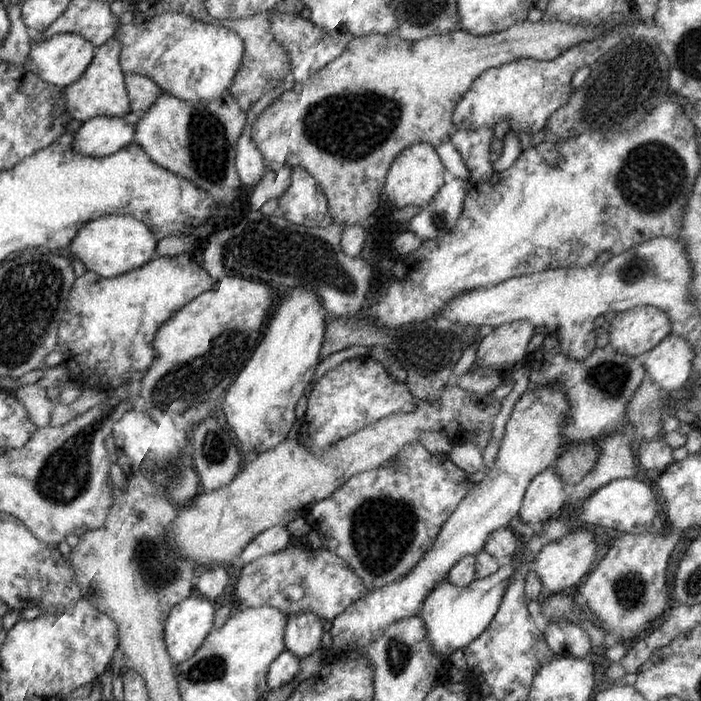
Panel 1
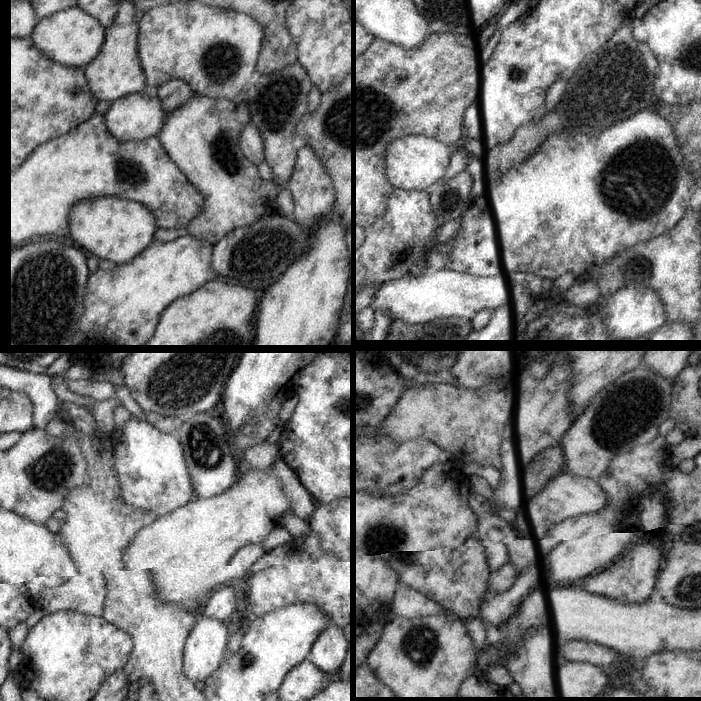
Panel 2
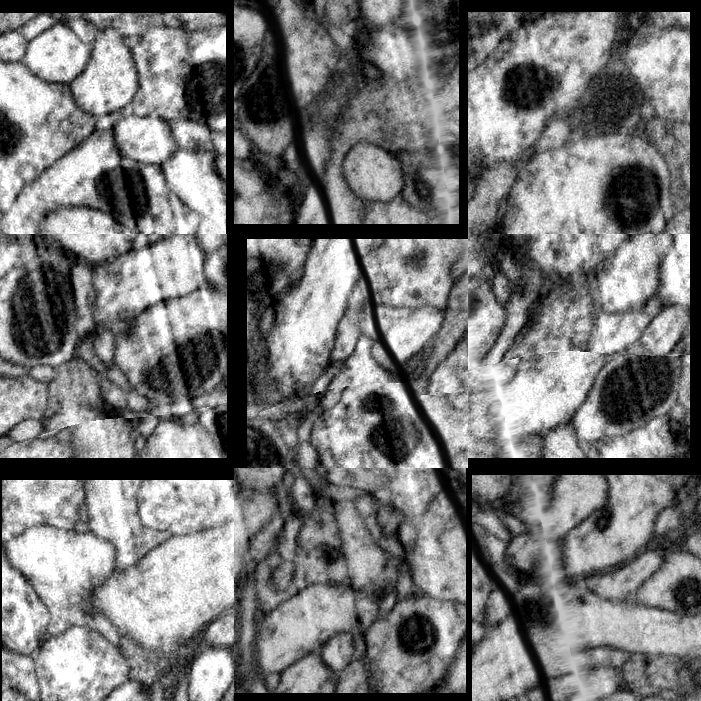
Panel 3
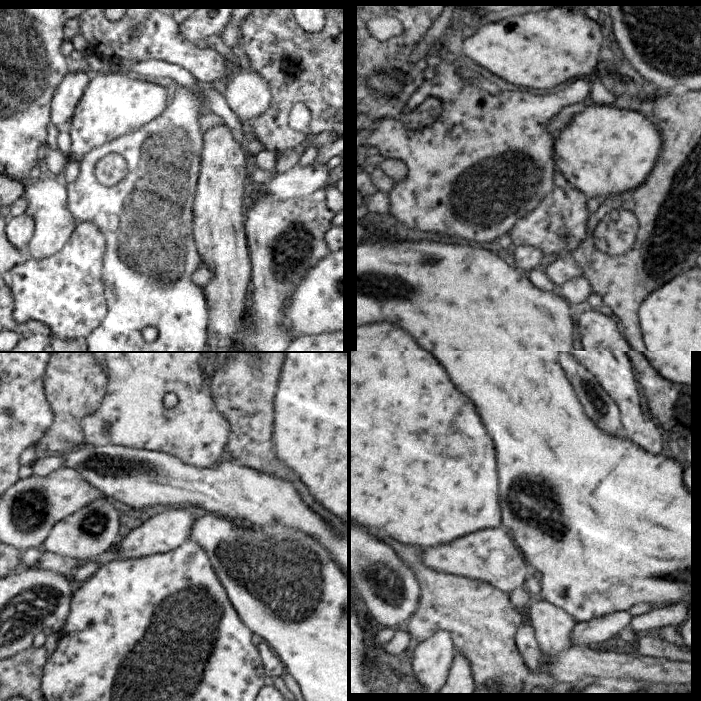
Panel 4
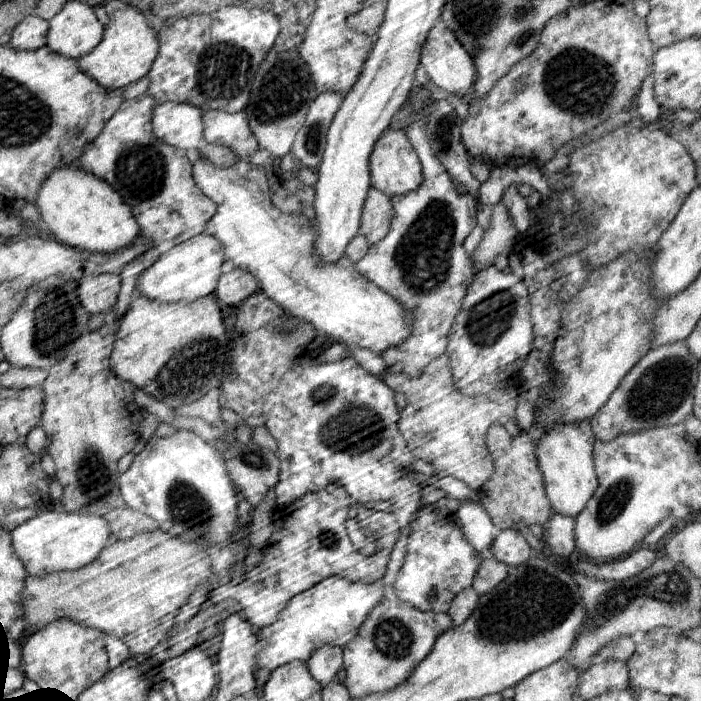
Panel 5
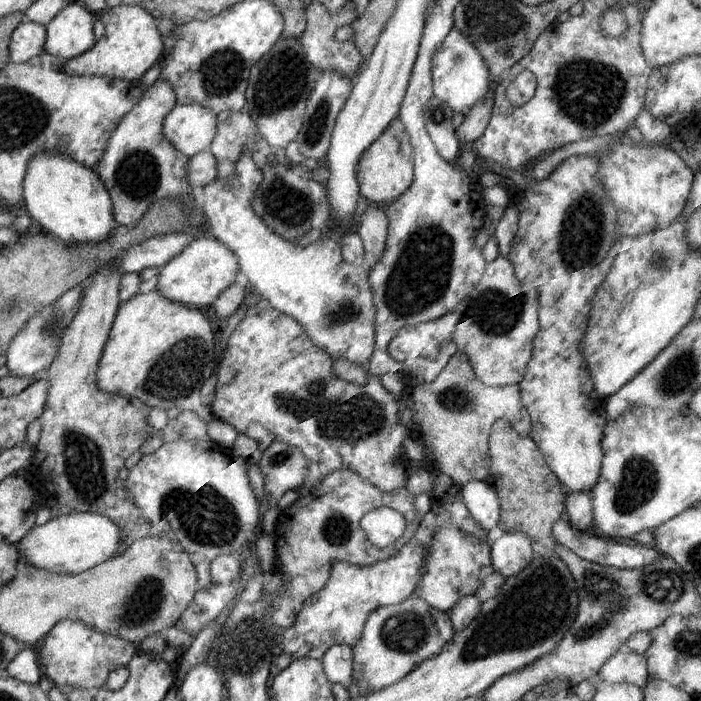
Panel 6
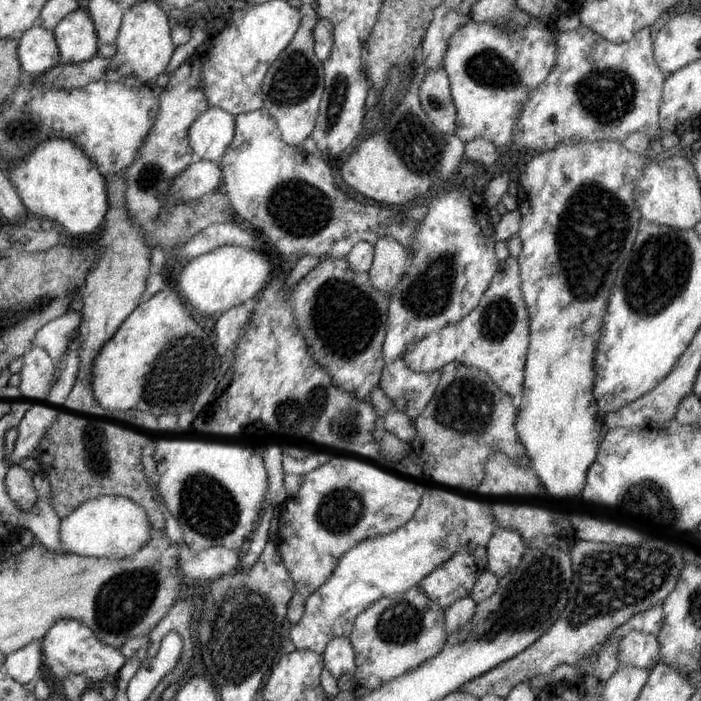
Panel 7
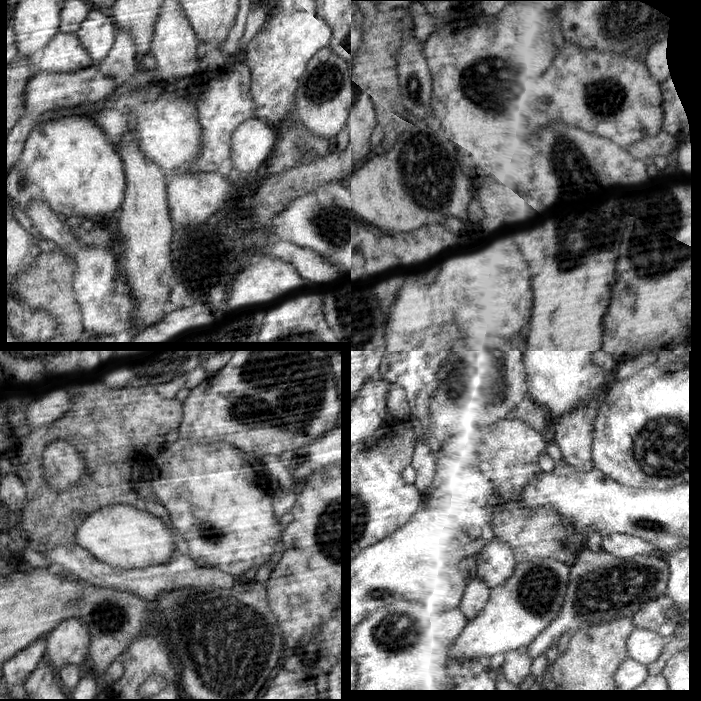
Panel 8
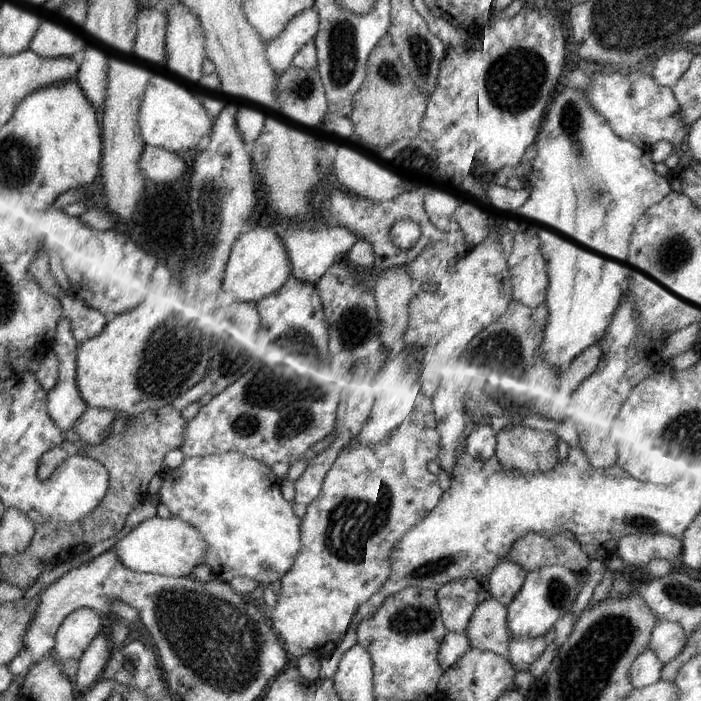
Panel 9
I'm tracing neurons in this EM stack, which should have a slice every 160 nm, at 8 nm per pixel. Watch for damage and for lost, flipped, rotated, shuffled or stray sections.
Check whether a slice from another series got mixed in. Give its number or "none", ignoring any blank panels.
4

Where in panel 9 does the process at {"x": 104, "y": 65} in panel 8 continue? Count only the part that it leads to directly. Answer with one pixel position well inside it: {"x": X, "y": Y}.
{"x": 94, "y": 66}

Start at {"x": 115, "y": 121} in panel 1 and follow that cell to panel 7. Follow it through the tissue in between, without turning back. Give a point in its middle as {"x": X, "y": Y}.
{"x": 210, "y": 136}

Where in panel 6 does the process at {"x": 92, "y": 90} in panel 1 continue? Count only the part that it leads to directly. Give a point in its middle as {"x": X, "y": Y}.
{"x": 132, "y": 45}

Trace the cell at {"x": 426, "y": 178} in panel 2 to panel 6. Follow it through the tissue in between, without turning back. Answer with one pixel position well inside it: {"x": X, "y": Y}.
{"x": 386, "y": 169}

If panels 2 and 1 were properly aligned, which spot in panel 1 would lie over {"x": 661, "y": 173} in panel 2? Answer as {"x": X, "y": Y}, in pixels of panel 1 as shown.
{"x": 681, "y": 174}

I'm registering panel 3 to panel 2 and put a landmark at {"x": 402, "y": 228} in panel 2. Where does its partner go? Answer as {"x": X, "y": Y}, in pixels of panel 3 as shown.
{"x": 394, "y": 255}

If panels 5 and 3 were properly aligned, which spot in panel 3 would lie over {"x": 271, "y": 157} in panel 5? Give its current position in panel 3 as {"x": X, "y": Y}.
{"x": 270, "y": 148}

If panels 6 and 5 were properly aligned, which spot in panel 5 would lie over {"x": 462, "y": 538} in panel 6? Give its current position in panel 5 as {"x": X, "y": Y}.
{"x": 455, "y": 542}

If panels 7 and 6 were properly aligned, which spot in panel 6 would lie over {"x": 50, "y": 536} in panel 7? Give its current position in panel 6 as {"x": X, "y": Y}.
{"x": 42, "y": 547}

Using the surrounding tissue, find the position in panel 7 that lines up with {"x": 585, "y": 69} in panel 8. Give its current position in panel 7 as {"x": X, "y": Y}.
{"x": 600, "y": 71}

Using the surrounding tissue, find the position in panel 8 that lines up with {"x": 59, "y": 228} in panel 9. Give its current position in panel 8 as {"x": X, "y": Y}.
{"x": 83, "y": 241}

